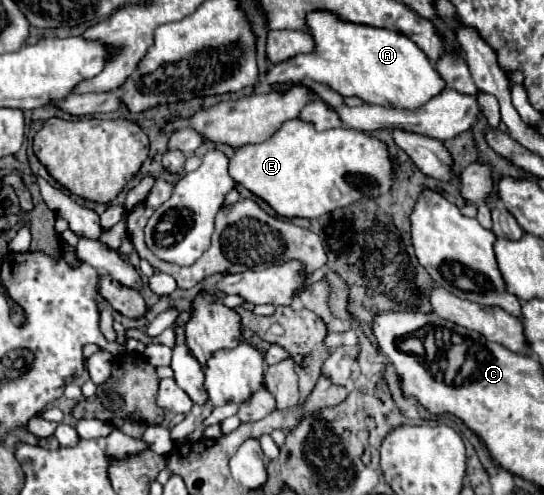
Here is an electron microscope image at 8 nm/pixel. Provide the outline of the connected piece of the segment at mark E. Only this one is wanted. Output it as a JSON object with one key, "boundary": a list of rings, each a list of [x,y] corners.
{"boundary":[[[285,121],[267,141],[245,145],[229,159],[229,175],[233,181],[259,199],[267,201],[277,215],[315,219],[351,205],[361,197],[377,197],[387,193],[393,183],[393,159],[387,147],[363,131],[339,127],[315,131],[305,121]]]}

